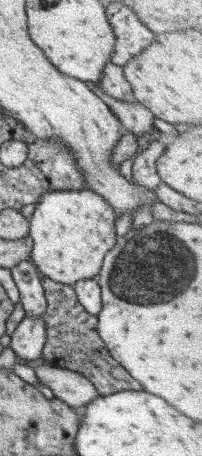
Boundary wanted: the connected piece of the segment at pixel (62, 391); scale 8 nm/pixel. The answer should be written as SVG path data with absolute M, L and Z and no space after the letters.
M49 364L34 367L36 390L40 385L48 387L56 399L60 399L72 408L80 409L94 400L98 393L90 381L83 375Z

